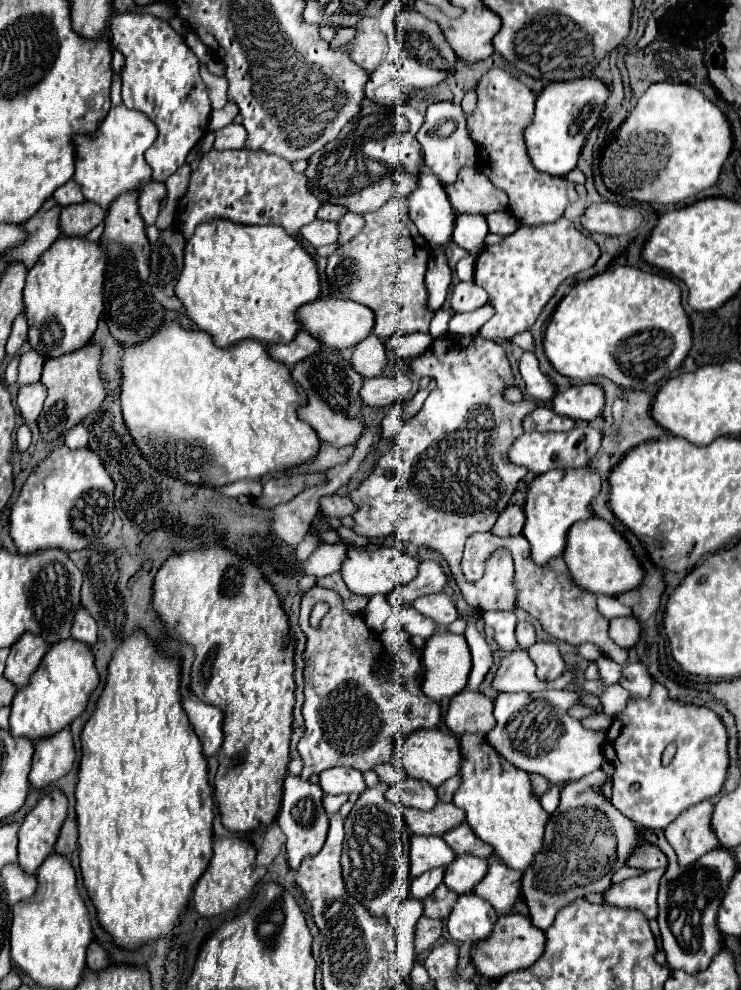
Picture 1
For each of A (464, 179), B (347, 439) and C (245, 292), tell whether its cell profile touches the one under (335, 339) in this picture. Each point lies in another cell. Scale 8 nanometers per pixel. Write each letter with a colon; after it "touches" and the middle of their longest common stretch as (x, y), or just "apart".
A: apart
B: touches (330, 347)
C: touches (303, 306)

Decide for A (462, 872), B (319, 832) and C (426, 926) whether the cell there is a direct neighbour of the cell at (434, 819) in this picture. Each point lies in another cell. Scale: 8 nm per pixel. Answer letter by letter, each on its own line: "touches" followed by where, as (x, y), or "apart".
A: apart
B: apart
C: apart

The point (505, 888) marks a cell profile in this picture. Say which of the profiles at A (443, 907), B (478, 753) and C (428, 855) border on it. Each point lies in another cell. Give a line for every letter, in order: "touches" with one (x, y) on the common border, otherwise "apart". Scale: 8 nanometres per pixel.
A: apart
B: touches (508, 867)
C: apart

